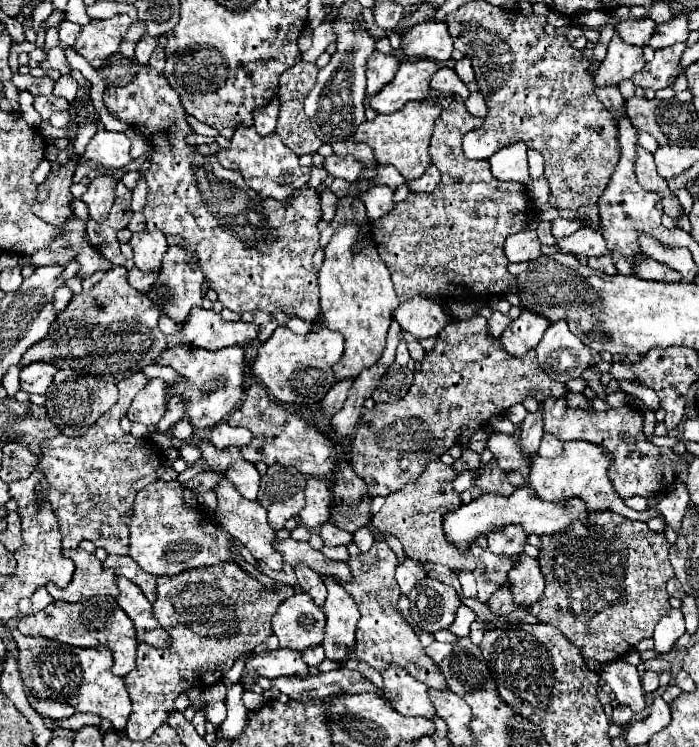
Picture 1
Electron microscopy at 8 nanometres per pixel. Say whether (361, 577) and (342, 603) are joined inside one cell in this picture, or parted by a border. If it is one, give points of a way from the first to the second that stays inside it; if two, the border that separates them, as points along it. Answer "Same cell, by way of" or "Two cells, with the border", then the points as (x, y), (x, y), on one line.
Two cells, with the border (329, 577), (331, 580), (334, 580), (335, 584), (341, 585), (345, 592), (354, 599), (354, 603), (360, 612), (360, 618), (355, 630), (355, 641)

